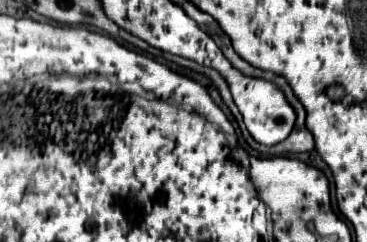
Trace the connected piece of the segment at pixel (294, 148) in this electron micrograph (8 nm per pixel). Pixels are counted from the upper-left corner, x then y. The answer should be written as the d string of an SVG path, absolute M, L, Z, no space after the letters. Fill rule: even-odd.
M282 86L280 90L286 94L286 100L290 102L290 106L298 112L298 120L296 120L294 130L290 132L290 136L288 136L284 142L272 146L272 148L270 148L270 154L282 154L282 152L308 152L308 150L314 148L314 140L312 140L312 134L308 132L308 128L304 126L304 108L302 108L302 104L294 98L294 92L292 92L290 86Z

